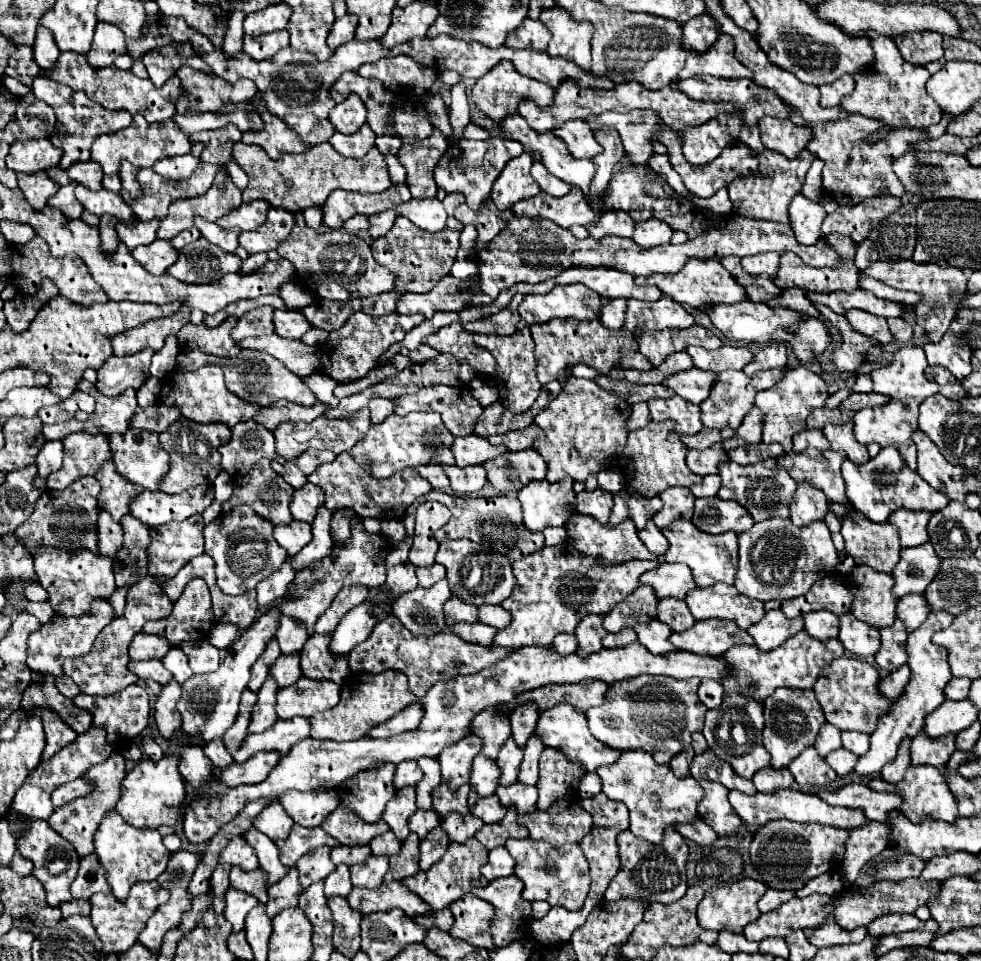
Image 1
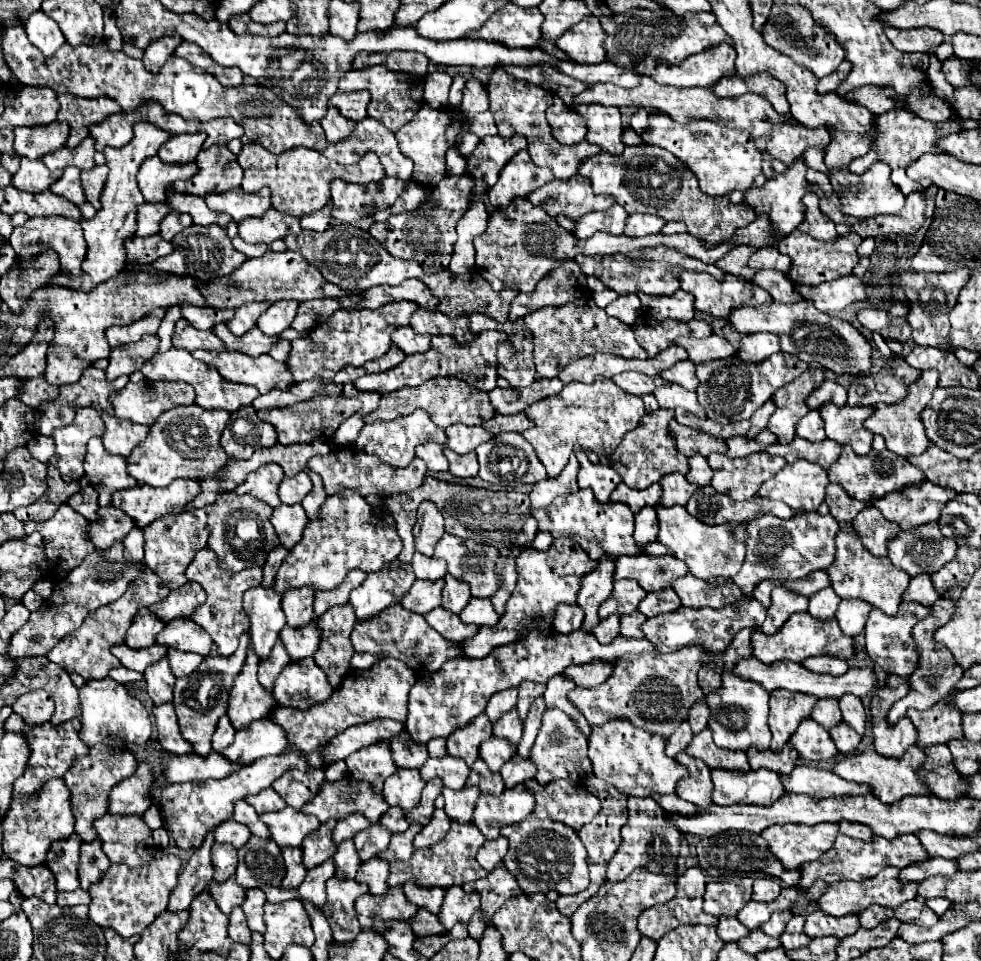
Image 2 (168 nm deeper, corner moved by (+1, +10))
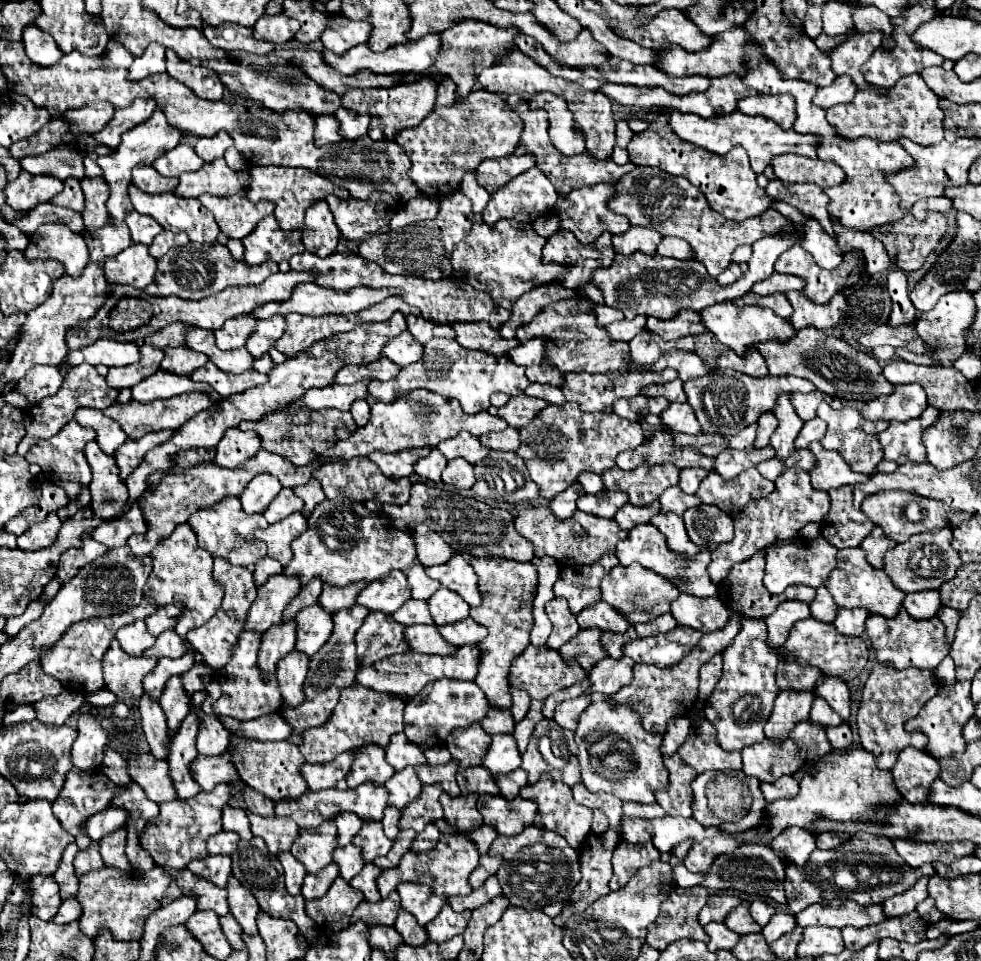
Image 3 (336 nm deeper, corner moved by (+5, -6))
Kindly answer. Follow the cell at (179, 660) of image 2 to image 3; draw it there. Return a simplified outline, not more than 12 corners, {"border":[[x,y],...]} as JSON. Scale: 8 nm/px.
{"border":[[171,676],[161,708],[173,736],[191,710],[183,680]]}

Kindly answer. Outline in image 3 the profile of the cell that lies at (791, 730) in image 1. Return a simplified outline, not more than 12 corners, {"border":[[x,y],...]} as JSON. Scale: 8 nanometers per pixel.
{"border":[[779,692],[765,736],[785,742],[809,720],[811,692]]}

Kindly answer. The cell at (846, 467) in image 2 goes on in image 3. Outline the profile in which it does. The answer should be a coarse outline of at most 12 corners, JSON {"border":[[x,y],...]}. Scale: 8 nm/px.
{"border":[[819,442],[809,450],[817,458],[811,484],[831,490],[871,478],[853,472],[837,452]]}

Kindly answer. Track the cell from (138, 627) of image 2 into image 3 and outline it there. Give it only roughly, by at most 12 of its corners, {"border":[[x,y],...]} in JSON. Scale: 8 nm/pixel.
{"border":[[143,620],[117,632],[117,640],[129,656],[143,656],[155,644]]}

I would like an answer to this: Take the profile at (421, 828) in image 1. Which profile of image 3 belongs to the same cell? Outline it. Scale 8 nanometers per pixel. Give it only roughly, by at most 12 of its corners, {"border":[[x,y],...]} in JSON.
{"border":[[425,786],[405,808],[399,828],[423,832],[443,816],[441,786]]}

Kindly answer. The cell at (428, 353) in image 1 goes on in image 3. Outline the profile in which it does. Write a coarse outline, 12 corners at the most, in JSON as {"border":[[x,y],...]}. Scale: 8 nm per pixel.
{"border":[[409,330],[385,344],[383,356],[407,366],[421,360],[423,346]]}

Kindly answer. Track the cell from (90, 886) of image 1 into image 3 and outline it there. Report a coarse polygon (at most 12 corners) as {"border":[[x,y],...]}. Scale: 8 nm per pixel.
{"border":[[97,842],[75,856],[77,878],[91,870],[99,870],[101,854]]}

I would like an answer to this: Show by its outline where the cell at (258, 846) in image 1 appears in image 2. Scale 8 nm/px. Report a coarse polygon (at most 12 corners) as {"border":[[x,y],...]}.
{"border":[[237,800],[233,820],[245,824],[251,834],[269,838],[255,808]]}

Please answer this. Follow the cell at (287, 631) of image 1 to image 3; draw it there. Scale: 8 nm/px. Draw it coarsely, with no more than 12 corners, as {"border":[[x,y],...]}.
{"border":[[311,580],[285,608],[285,622],[317,604],[321,580]]}

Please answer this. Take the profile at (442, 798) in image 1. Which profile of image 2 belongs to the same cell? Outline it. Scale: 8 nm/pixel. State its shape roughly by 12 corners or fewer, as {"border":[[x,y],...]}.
{"border":[[453,756],[429,758],[421,778],[441,778],[451,790],[465,788],[469,766]]}

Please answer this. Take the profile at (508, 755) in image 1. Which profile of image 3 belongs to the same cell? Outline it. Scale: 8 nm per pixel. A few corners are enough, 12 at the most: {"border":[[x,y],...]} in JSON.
{"border":[[489,710],[481,722],[487,734],[513,734],[509,710]]}

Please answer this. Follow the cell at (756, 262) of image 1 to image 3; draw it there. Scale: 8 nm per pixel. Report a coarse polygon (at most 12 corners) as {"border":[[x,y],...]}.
{"border":[[773,272],[753,284],[755,294],[801,290],[803,280]]}

